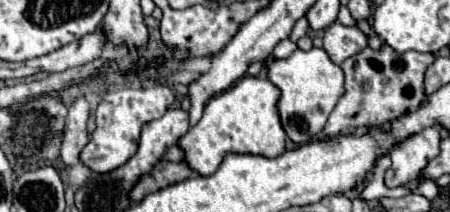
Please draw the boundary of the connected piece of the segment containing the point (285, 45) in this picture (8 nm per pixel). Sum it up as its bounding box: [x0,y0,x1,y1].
[274,39,298,59]

